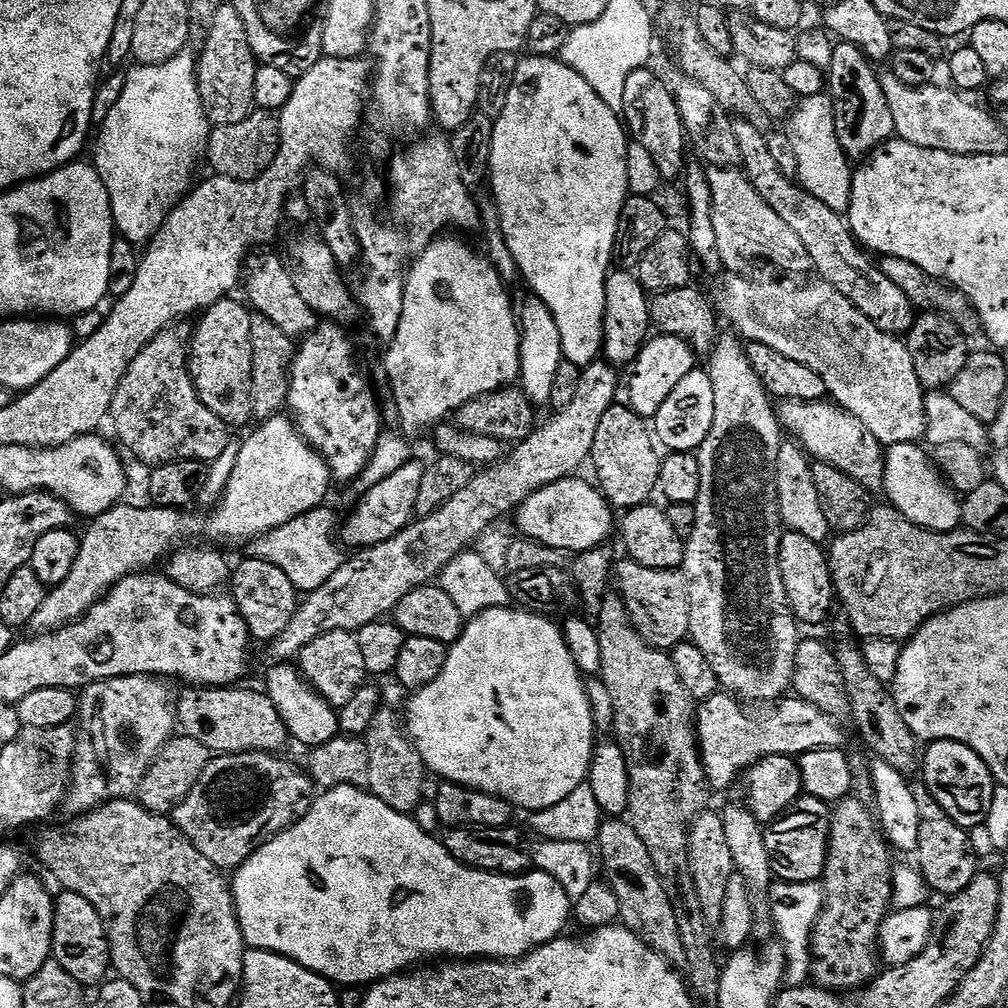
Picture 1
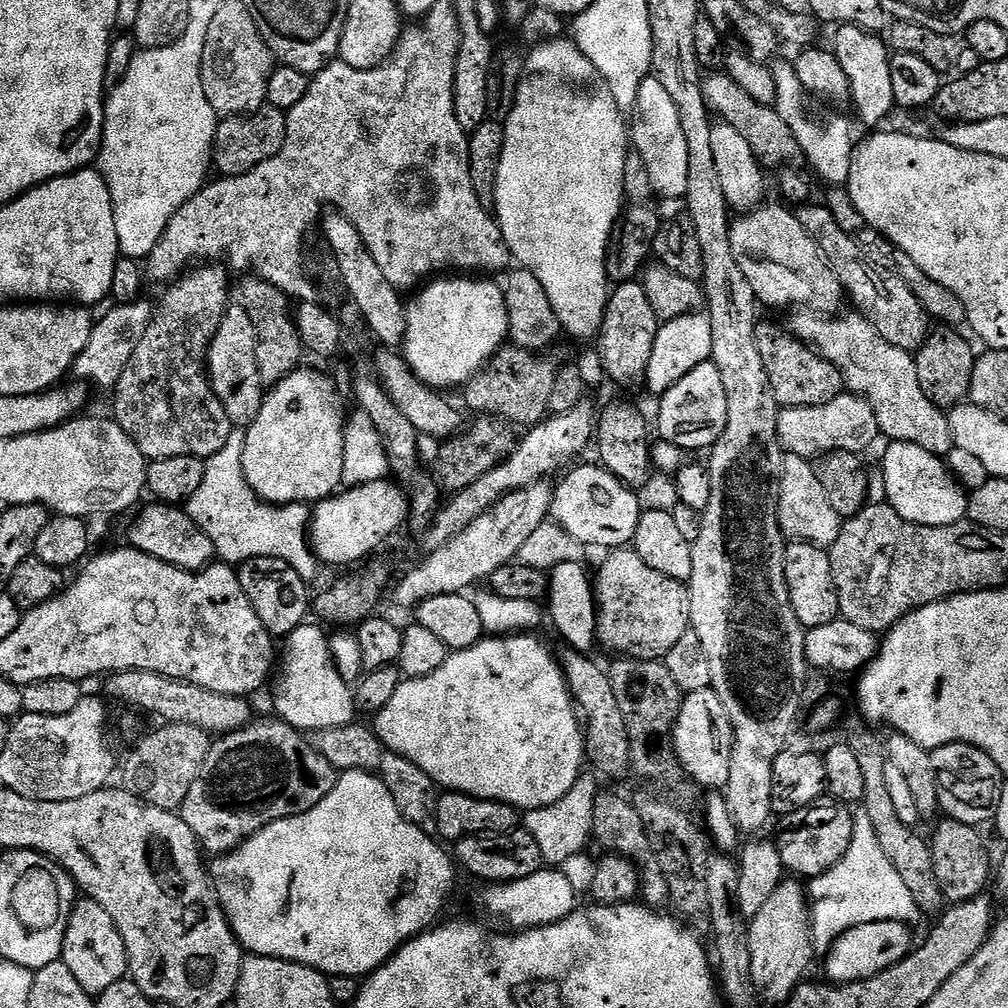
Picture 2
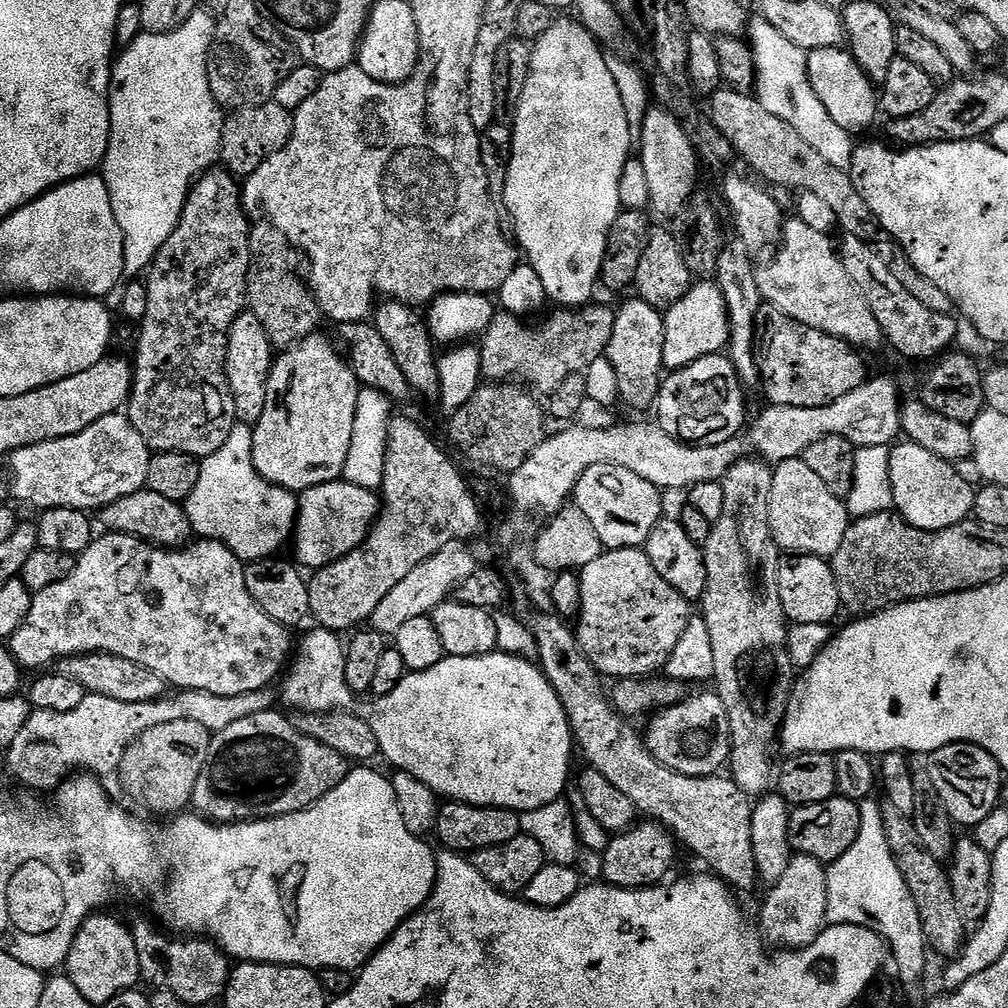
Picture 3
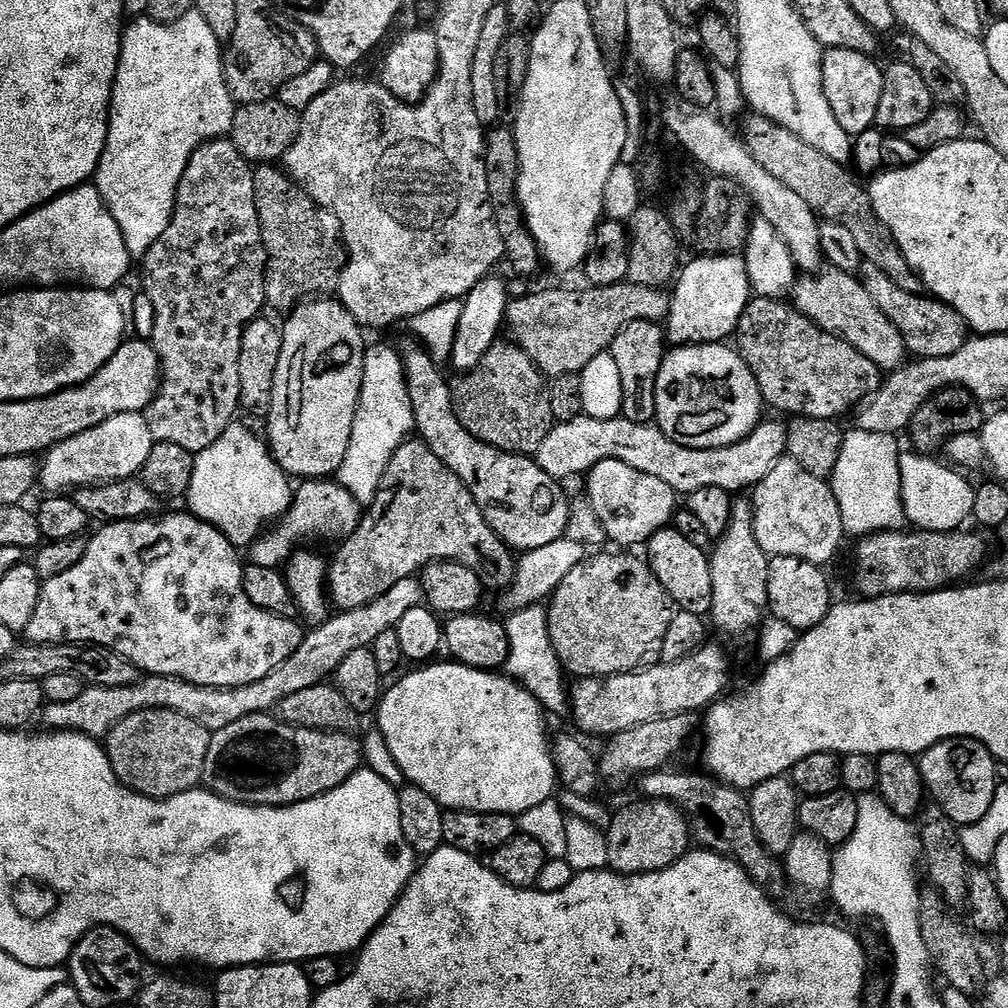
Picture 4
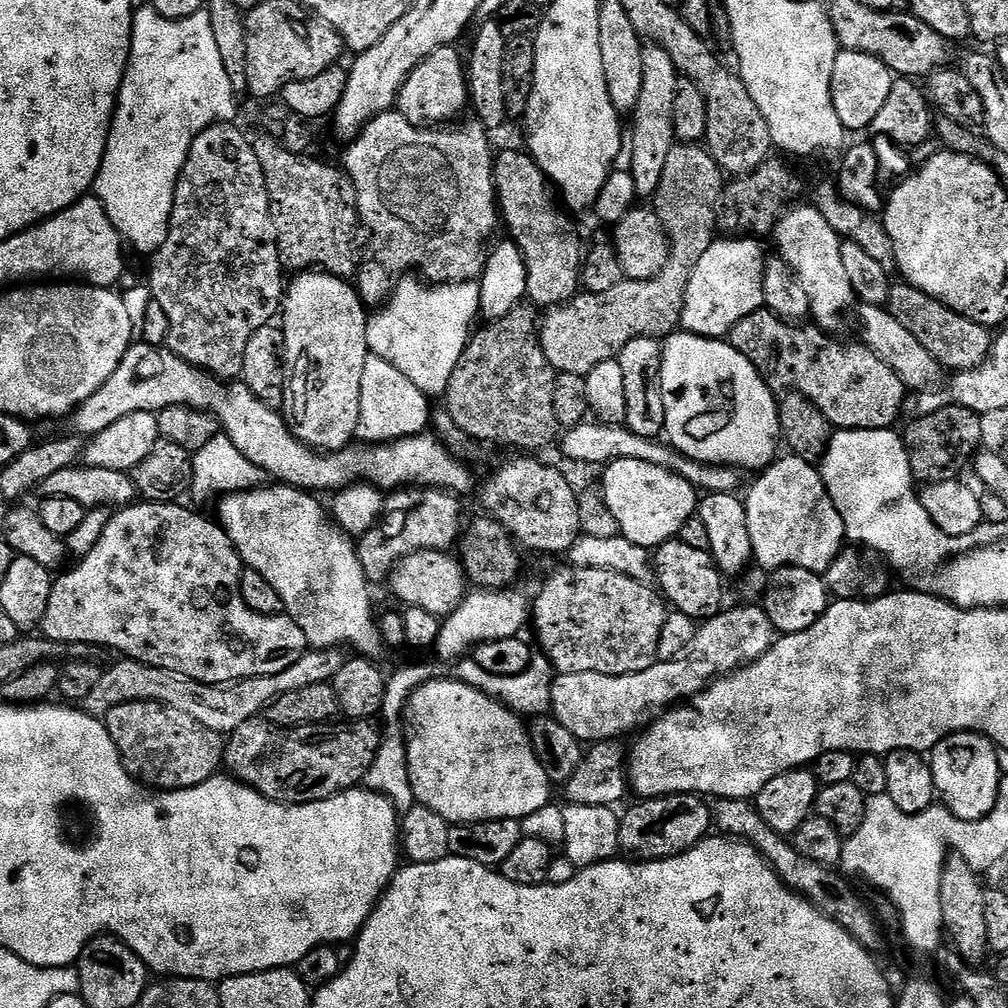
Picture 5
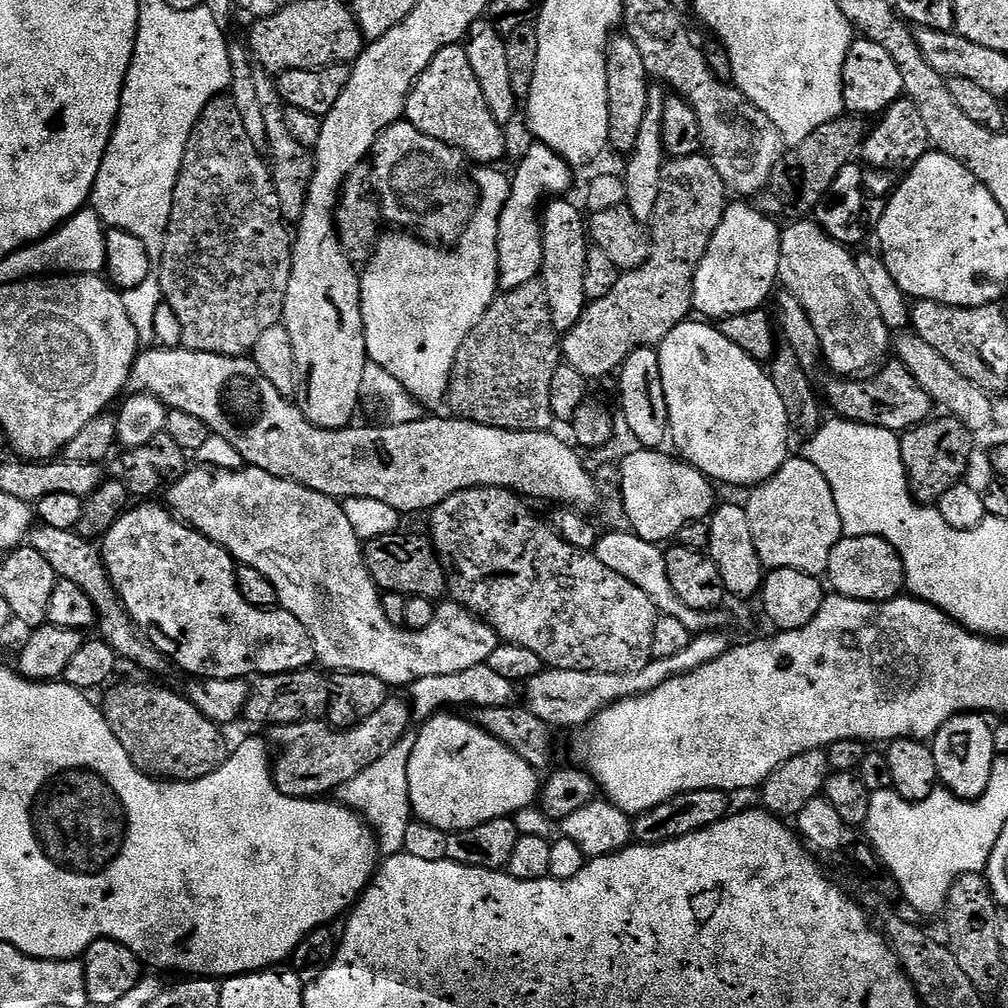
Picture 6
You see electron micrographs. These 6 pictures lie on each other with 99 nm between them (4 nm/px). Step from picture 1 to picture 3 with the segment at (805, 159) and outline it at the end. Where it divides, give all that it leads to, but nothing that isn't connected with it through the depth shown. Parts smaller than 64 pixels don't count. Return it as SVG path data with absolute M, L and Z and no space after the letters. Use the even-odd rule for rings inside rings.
M759 18L749 23L746 36L756 63L756 99L762 102L762 106L766 106L766 110L770 110L770 114L794 126L794 130L798 130L798 134L802 134L802 138L806 138L806 142L810 142L810 146L814 146L814 150L818 150L818 154L822 154L822 158L826 158L830 166L851 169L853 133L842 130L842 126L838 126L838 122L834 122L830 114L826 114L826 106L818 102L818 94L814 94L808 81L808 53L803 48L794 46L790 38L778 34L778 30L770 26L770 22Z

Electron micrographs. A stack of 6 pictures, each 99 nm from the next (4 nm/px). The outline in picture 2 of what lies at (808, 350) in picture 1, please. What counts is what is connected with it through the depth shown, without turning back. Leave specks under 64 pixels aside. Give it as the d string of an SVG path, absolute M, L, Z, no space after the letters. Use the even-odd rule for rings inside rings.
M804 310L796 315L800 316L792 320L791 335L835 366L849 393L867 400L876 415L876 424L885 437L889 436L889 441L922 446L930 454L947 457L954 446L948 418L945 409L935 408L930 398L922 394L913 353L890 346L866 317L859 314L825 318Z

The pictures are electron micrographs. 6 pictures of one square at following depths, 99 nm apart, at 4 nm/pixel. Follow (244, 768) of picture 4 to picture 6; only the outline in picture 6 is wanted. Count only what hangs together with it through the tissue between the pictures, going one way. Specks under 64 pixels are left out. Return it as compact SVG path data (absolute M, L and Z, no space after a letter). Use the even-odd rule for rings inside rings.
M396 694L389 695L388 700L382 702L382 706L374 710L374 714L370 714L370 718L358 722L352 728L333 728L327 719L279 725L275 732L276 740L280 743L280 757L277 760L275 757L274 760L274 779L278 791L297 798L324 798L329 795L327 792L335 793L346 782L350 782L350 778L358 778L362 770L374 766L378 758L394 750L394 746L398 746L398 742L402 742L402 738L409 735L411 728L408 727L412 724L412 716L414 720L414 708L407 699L405 700Z

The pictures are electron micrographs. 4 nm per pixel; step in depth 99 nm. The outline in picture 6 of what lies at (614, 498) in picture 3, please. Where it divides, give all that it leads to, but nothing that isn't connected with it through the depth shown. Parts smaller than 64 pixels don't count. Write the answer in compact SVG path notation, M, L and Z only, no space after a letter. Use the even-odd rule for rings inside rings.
M635 450L624 461L619 461L622 500L628 515L628 528L651 544L663 545L664 540L671 541L691 520L707 521L717 507L716 492L713 481L683 458L667 456L664 450Z

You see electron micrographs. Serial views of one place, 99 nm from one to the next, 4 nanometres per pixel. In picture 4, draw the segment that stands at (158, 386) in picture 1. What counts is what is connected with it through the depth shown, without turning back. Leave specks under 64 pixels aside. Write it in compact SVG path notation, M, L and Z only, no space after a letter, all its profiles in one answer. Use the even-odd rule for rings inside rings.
M221 138L218 140L209 140L207 144L203 144L201 148L195 152L195 154L190 158L190 162L188 163L188 169L184 172L184 177L182 178L182 182L178 186L178 190L176 191L176 210L172 214L172 221L170 222L170 226L166 226L166 234L162 234L162 238L158 238L158 242L154 242L154 246L150 246L150 250L146 253L143 253L142 260L144 260L144 288L143 291L150 298L150 302L154 302L154 314L156 317L154 318L154 334L151 338L151 346L152 349L155 350L158 358L160 359L161 365L168 366L168 364L180 364L177 368L168 368L165 367L163 369L162 375L160 377L160 386L156 389L156 396L152 399L150 403L148 403L148 407L144 409L143 414L145 416L146 423L150 428L150 433L153 434L153 438L155 443L157 444L173 444L174 446L182 446L182 450L186 450L187 452L191 452L193 454L201 452L202 450L206 450L206 446L214 446L214 442L218 442L218 438L222 438L222 430L226 430L226 426L230 426L237 419L236 416L236 408L238 412L238 405L240 404L240 393L239 391L232 390L232 392L224 393L224 388L232 388L235 389L237 387L238 381L240 379L240 370L239 365L240 362L240 347L242 346L242 338L244 337L244 329L248 327L249 324L252 323L253 320L257 319L261 315L260 311L265 311L266 301L264 295L266 294L266 290L268 289L268 252L264 248L264 239L262 238L262 234L260 233L260 223L258 222L258 210L256 209L256 191L254 190L254 178L252 177L254 168L251 163L245 160L244 156L235 148L231 139ZM184 364L232 364L232 368L187 368Z

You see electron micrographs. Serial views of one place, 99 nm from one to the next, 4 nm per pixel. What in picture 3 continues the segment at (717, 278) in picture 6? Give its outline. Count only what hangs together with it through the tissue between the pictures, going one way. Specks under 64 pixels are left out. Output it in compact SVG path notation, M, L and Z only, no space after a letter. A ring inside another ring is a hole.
M704 278L693 283L688 293L674 307L667 309L663 317L662 362L665 369L685 368L698 362L698 358L715 356L723 353L728 347L728 307L719 283L711 279Z

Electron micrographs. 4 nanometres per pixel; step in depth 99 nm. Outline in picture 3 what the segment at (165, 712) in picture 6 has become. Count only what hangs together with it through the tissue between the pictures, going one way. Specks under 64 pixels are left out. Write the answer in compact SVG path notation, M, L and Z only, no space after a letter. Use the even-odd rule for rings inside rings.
M166 722L162 726L154 726L143 732L133 744L124 749L124 757L120 762L118 777L124 792L140 808L153 812L156 816L180 814L192 803L194 782L198 782L198 774L202 774L202 766L206 762L206 750L210 750L213 733L206 730L199 722Z

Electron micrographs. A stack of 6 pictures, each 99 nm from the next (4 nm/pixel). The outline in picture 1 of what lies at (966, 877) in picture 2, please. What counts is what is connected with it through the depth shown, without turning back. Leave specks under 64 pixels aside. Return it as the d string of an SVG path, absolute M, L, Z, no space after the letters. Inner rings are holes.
M923 786L913 787L914 802L918 804L918 846L914 849L915 867L918 876L937 892L941 898L947 898L966 890L976 877L978 865L972 853L972 844L968 841L969 833L938 806L938 802Z

